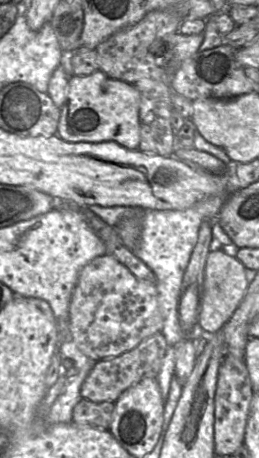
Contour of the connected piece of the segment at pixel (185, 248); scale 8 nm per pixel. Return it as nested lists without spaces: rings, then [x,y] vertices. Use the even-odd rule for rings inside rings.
[[[210,197],[184,210],[144,210],[143,208],[126,206],[89,206],[90,210],[95,215],[111,226],[115,226],[126,217],[145,212],[141,221],[142,232],[140,243],[132,252],[136,257],[146,263],[156,278],[158,304],[164,321],[161,332],[167,340],[167,350],[162,360],[160,372],[157,375],[157,382],[164,401],[168,397],[171,379],[175,374],[176,362],[175,349],[173,346],[187,335],[181,327],[178,314],[178,303],[183,276],[190,261],[193,249],[198,241],[201,223],[204,220],[213,221],[217,218],[223,204],[223,198]]]

